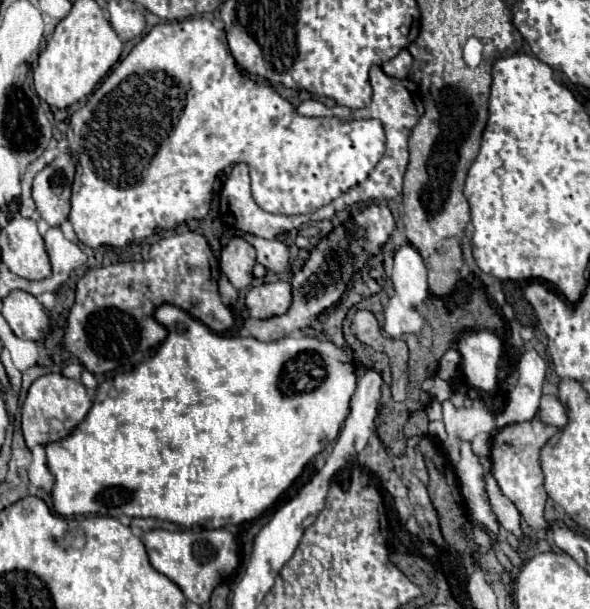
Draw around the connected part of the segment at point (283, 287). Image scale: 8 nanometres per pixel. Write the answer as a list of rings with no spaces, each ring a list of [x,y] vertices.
[[[282,279],[274,283],[262,283],[246,293],[246,307],[250,317],[254,319],[268,319],[274,315],[282,315],[288,311],[290,303],[292,303],[290,283]]]

